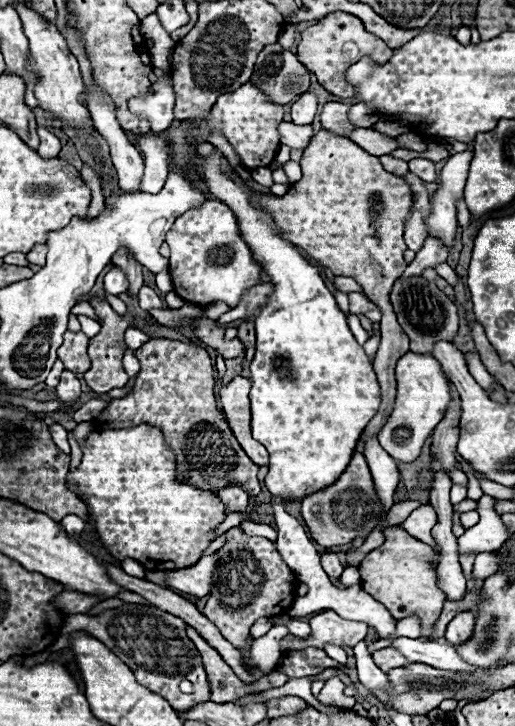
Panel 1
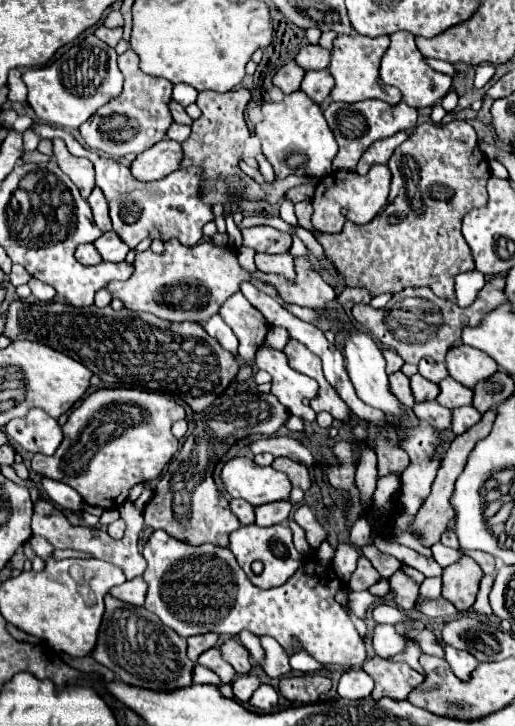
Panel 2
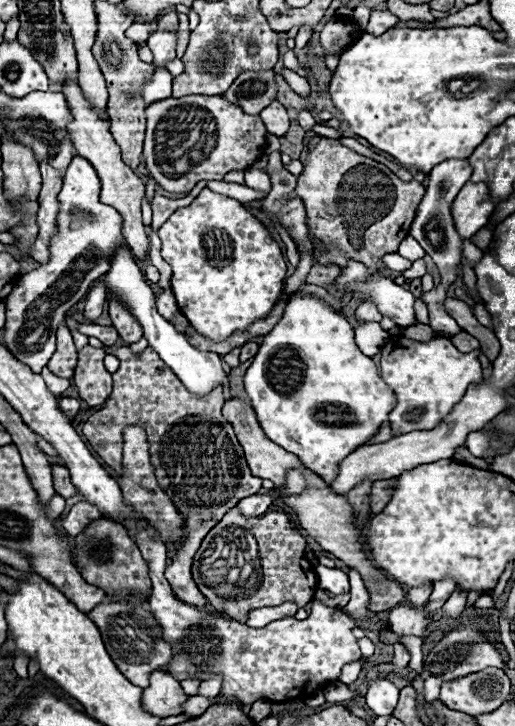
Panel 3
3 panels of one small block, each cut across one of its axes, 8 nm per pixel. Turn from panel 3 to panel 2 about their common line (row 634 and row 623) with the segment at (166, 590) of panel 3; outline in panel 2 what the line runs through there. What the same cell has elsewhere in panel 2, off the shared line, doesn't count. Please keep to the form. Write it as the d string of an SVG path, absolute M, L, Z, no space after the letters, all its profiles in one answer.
M154 530L142 554L148 562L148 568L144 572L144 580L148 582L148 596L144 608L156 614L166 626L174 628L182 638L208 632L236 636L240 630L246 628L256 636L268 634L276 638L288 656L292 656L292 644L298 642L312 658L316 658L322 664L362 666L366 660L366 650L354 622L350 620L344 606L334 598L336 592L342 588L342 580L334 574L332 566L320 564L316 556L310 556L310 560L306 558L302 568L298 568L296 574L286 584L270 590L260 590L242 572L234 554L228 548L216 544L192 546L166 534L164 530Z

